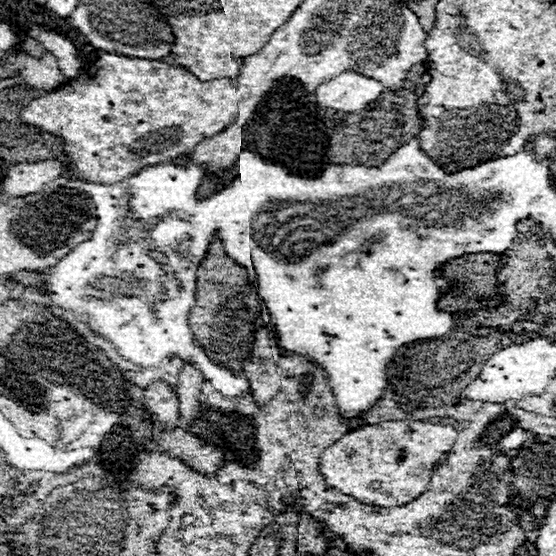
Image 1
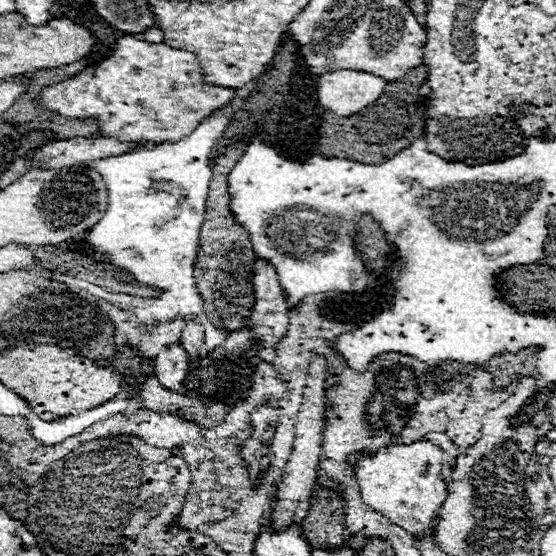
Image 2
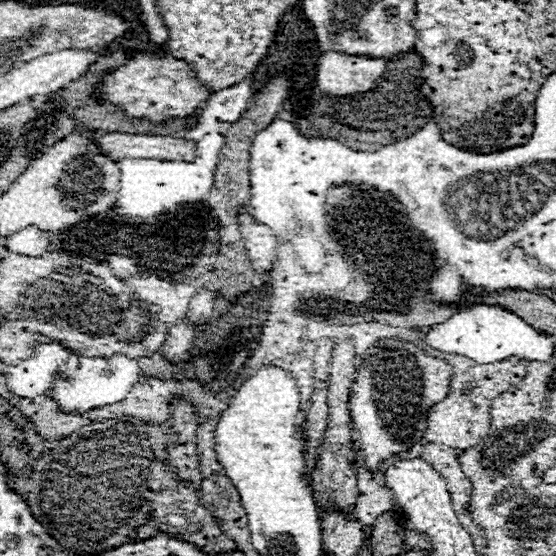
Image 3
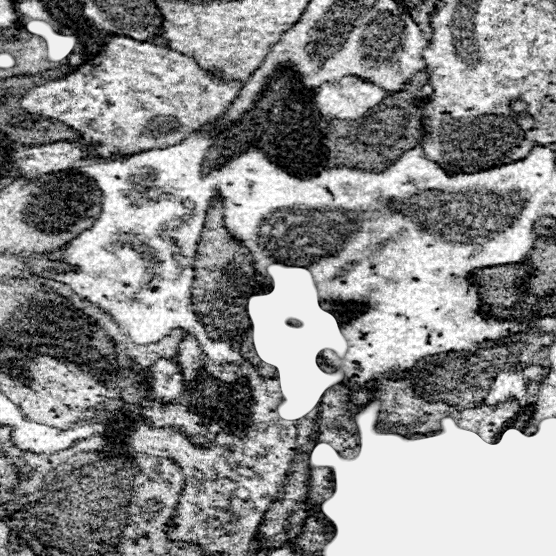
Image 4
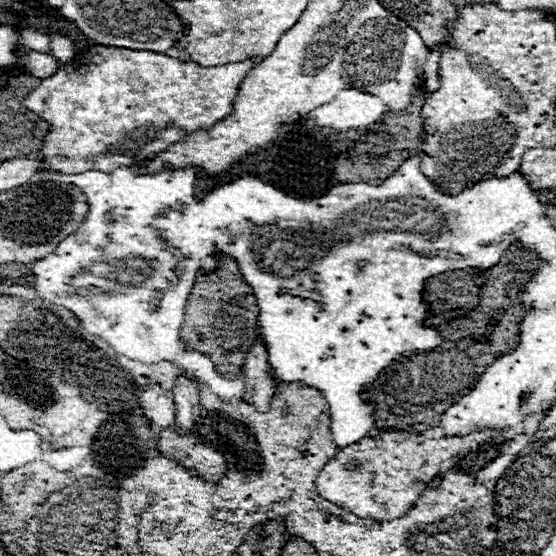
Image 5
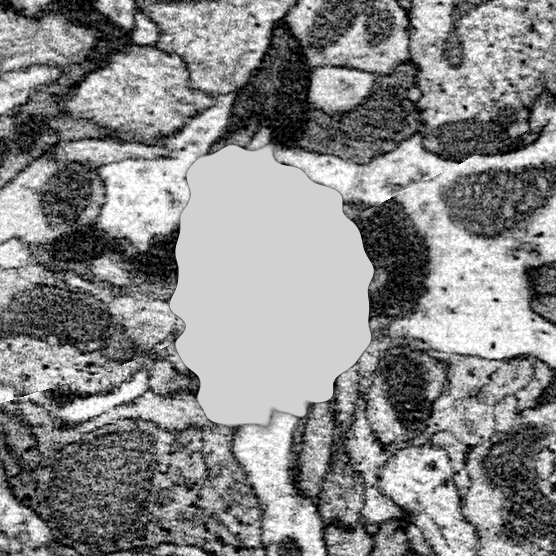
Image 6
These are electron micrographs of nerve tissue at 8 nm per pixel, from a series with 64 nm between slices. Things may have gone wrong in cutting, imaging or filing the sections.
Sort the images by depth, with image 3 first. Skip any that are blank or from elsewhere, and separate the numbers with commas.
3, 6, 2, 4, 1, 5

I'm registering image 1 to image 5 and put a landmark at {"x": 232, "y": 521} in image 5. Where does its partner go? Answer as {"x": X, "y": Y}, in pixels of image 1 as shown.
{"x": 234, "y": 534}

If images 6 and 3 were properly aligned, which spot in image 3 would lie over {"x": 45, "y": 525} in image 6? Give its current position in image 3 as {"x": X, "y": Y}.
{"x": 36, "y": 530}

